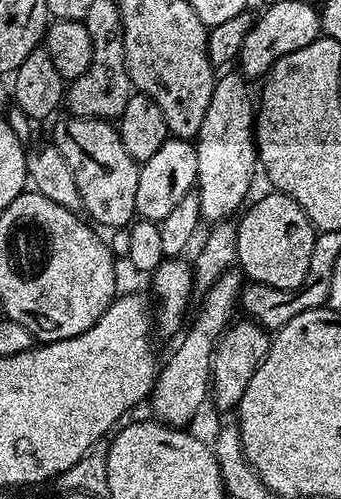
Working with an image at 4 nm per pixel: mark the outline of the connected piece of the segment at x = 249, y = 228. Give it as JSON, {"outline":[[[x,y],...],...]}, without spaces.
{"outline":[[[269,190],[266,196],[259,197],[251,204],[240,213],[241,220],[236,221],[237,264],[240,271],[246,277],[249,275],[248,279],[255,284],[275,286],[279,290],[299,286],[299,282],[307,278],[311,250],[315,250],[318,237],[313,223],[292,198],[276,190]]]}

